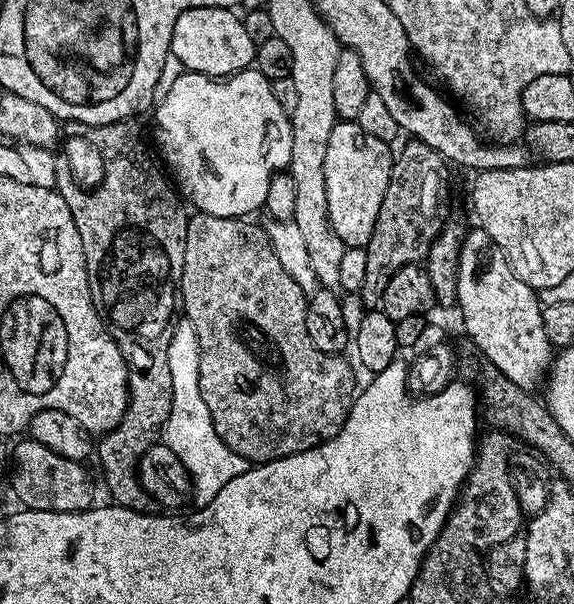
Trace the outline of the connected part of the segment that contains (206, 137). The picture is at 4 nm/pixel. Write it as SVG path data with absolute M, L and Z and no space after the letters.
M254 67L242 69L229 77L206 77L203 73L185 71L181 79L173 83L169 95L154 106L158 156L165 165L167 160L166 168L174 184L188 202L191 200L195 204L198 212L240 219L255 215L251 213L257 212L271 193L275 173L282 169L284 172L290 166L293 155L291 119L277 103L271 84L272 81Z

